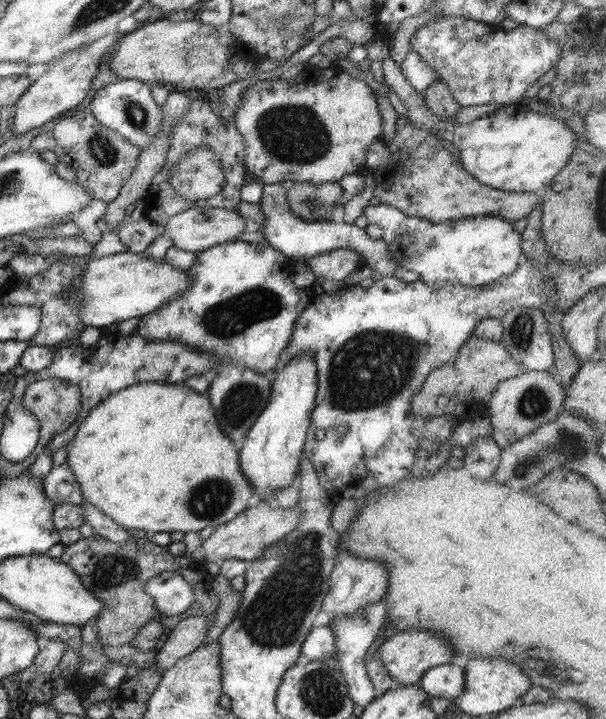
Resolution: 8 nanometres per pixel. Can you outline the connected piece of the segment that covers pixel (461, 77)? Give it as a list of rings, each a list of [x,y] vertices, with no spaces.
[[[460,15],[430,19],[414,32],[410,38],[410,46],[428,67],[434,69],[438,81],[449,88],[452,98],[464,108],[492,102],[504,105],[524,102],[526,90],[537,82],[540,76],[554,68],[562,56],[560,45],[541,29],[519,25],[518,28],[506,31],[498,25],[489,25]]]

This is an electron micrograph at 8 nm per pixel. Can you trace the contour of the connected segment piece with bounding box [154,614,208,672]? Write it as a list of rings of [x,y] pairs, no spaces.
[[[208,615],[185,617],[172,629],[165,645],[155,656],[155,666],[164,672],[194,652],[208,632]]]

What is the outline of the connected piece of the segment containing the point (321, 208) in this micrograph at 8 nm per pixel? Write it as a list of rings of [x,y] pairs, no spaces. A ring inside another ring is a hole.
[[[338,182],[287,184],[286,200],[290,211],[306,222],[328,221],[344,190]]]

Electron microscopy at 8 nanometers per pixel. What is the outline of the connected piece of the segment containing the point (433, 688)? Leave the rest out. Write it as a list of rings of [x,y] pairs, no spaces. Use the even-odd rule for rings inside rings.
[[[459,661],[433,666],[423,674],[417,685],[432,697],[453,700],[464,690],[464,673],[464,665]]]

